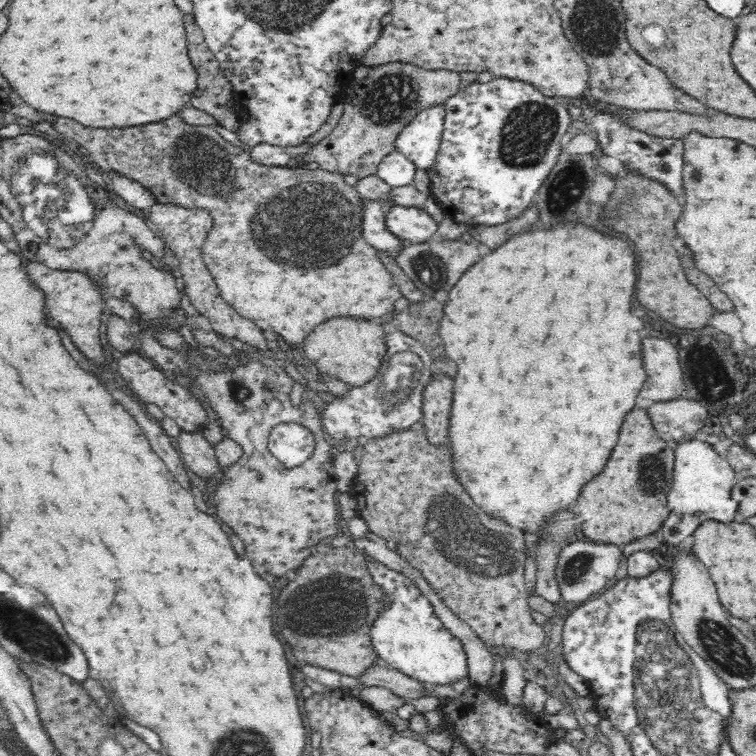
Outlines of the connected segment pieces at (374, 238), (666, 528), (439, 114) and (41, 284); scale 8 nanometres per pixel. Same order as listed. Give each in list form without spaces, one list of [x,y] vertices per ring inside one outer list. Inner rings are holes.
[[[376,201],[365,202],[363,218],[363,238],[379,256],[390,257],[396,261],[406,243],[387,229],[386,215],[382,211],[382,204]]]
[[[693,440],[675,446],[675,465],[672,486],[667,492],[669,508],[661,524],[665,542],[678,546],[690,536],[704,520],[714,519],[729,523],[739,510],[739,502],[732,498],[732,489],[737,482],[735,470],[727,459],[720,457],[712,446],[704,441]]]
[[[444,103],[420,110],[399,134],[396,150],[405,154],[418,169],[430,171],[442,144],[445,118]]]
[[[29,260],[22,267],[26,273],[26,280],[31,287],[44,294],[44,308],[52,314],[52,318],[62,326],[70,336],[72,344],[97,366],[106,366],[106,354],[100,341],[100,321],[102,305],[102,291],[82,273],[65,270],[54,270],[38,261]]]

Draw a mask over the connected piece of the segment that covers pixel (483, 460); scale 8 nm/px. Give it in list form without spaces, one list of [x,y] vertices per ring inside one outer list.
[[[562,222],[550,228],[512,234],[502,246],[488,252],[474,266],[470,266],[449,291],[448,302],[443,305],[444,316],[439,323],[438,334],[443,340],[448,358],[454,360],[458,366],[454,406],[451,406],[449,421],[449,445],[453,449],[457,474],[480,508],[504,518],[516,528],[522,528],[526,532],[539,532],[542,528],[540,520],[546,514],[558,508],[566,508],[566,504],[578,498],[578,488],[604,468],[616,444],[622,418],[639,396],[640,388],[646,380],[646,371],[642,364],[642,330],[646,326],[632,314],[632,288],[636,278],[634,270],[636,256],[624,238],[600,232],[582,222]]]

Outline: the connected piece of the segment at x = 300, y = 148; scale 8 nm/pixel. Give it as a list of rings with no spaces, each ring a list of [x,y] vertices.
[[[265,141],[251,148],[250,158],[255,163],[260,163],[261,165],[285,167],[290,158],[306,154],[313,145],[304,142],[299,145],[280,147]]]

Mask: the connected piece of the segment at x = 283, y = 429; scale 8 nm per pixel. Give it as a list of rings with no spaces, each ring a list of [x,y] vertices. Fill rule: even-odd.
[[[296,422],[276,424],[268,435],[270,452],[288,468],[303,465],[315,451],[315,436]]]

